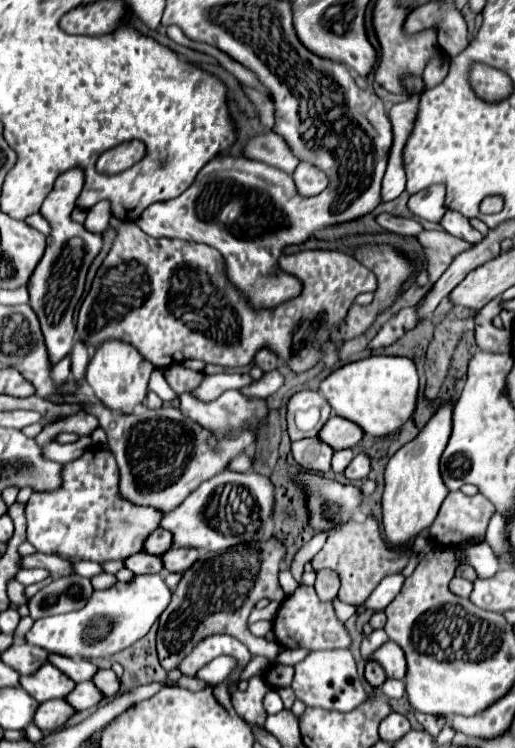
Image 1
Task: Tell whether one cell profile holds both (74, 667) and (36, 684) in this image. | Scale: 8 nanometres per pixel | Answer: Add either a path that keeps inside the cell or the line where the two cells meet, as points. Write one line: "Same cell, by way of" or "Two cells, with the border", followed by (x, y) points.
Two cells, with the border (49, 661), (58, 670), (64, 672), (66, 676), (69, 676), (77, 683)

